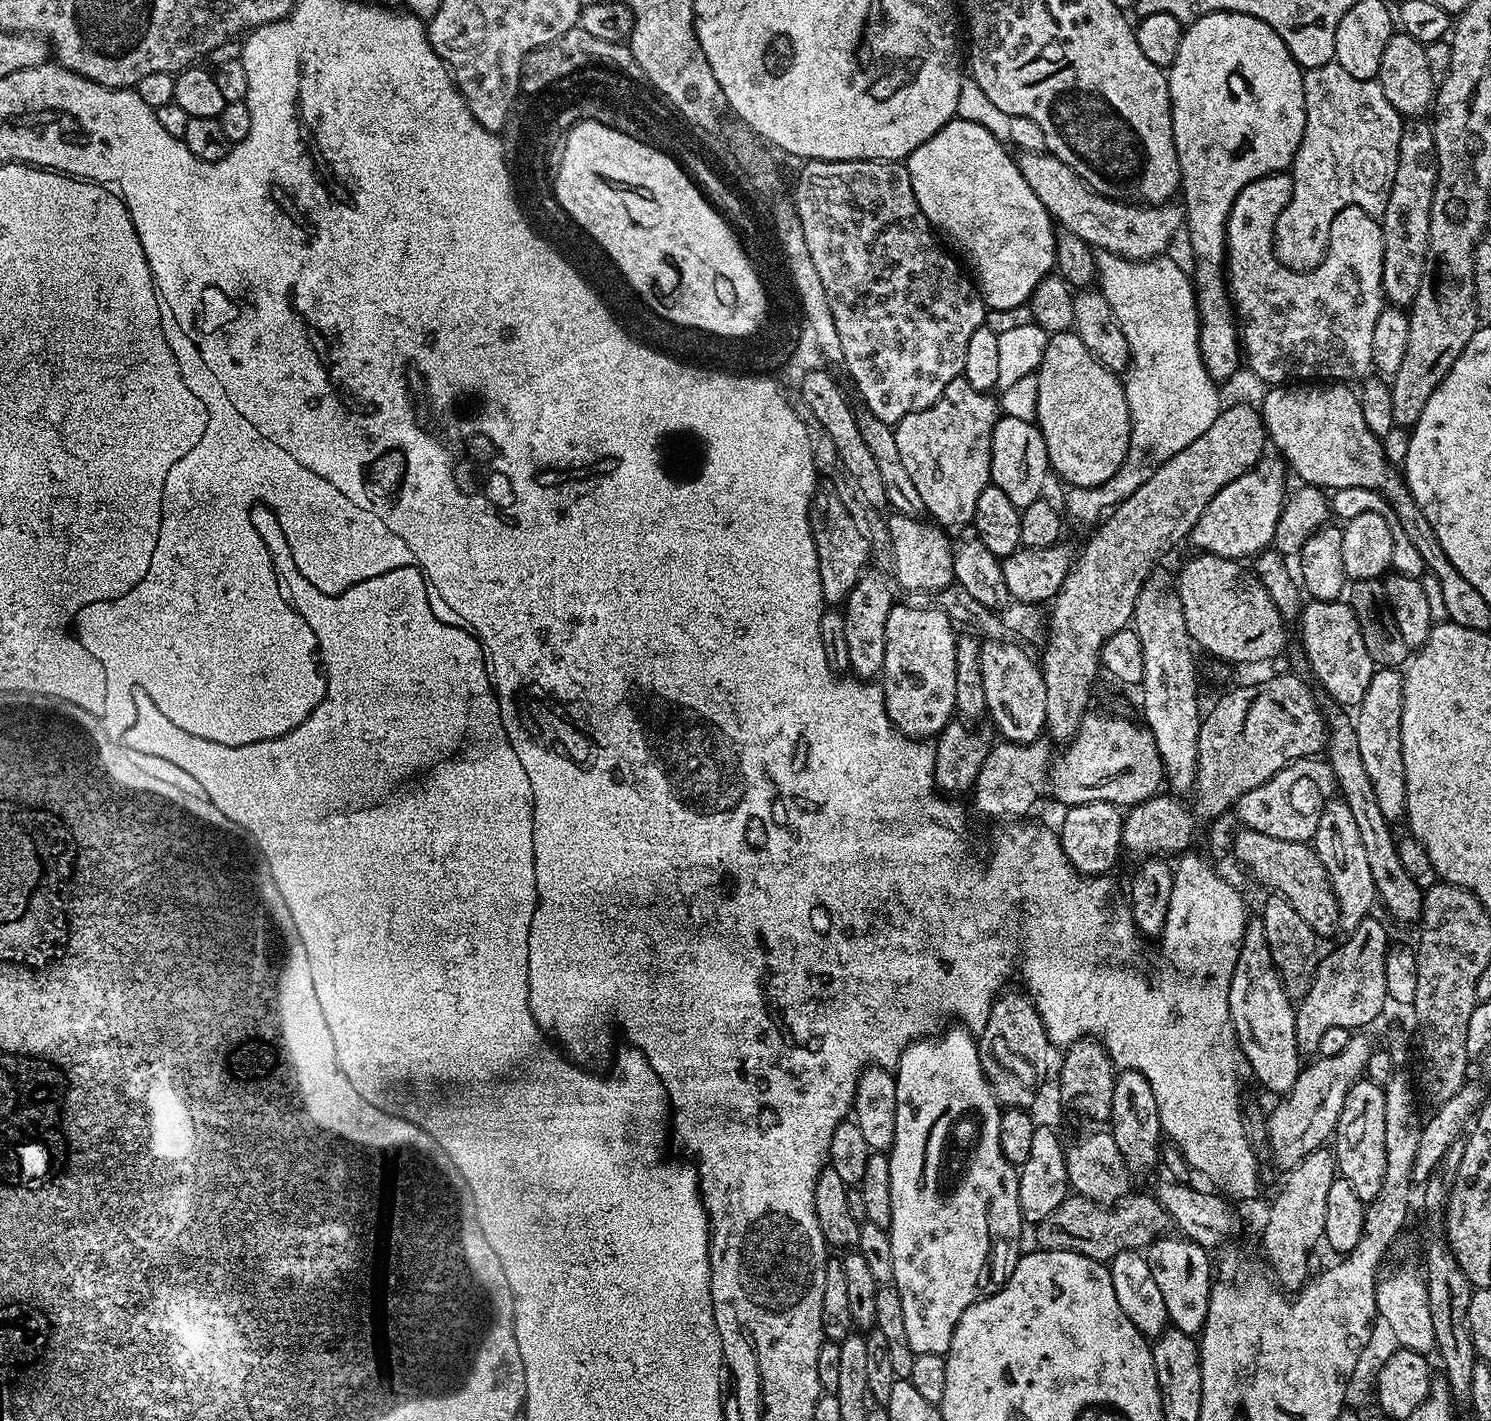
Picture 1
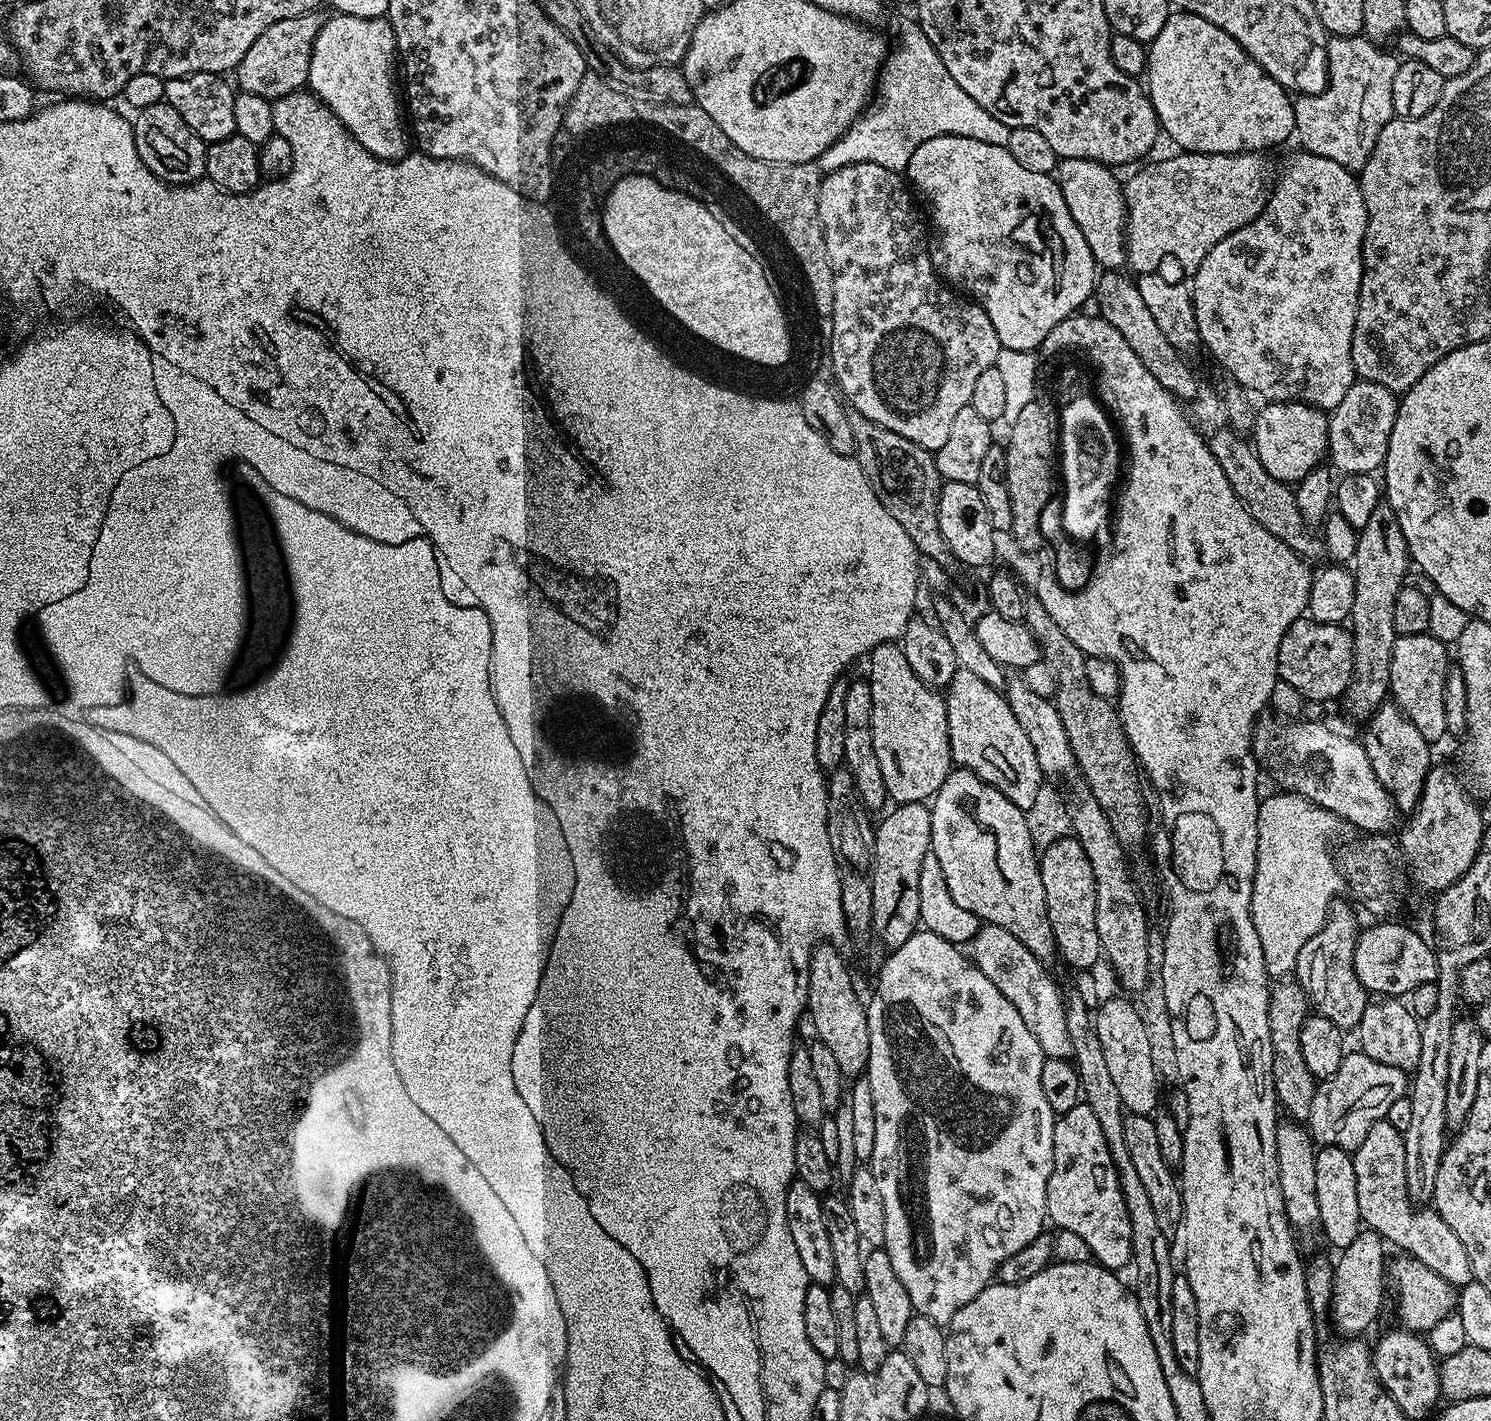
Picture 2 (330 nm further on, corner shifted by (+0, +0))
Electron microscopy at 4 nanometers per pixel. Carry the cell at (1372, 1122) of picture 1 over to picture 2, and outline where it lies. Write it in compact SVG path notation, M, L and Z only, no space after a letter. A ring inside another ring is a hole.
M1385 1118L1370 1126L1370 1134L1362 1138L1362 1146L1358 1146L1352 1153L1354 1178L1358 1178L1358 1210L1363 1227L1379 1234L1401 1253L1413 1256L1415 1260L1422 1262L1422 1266L1430 1266L1430 1270L1434 1270L1434 1274L1440 1275L1441 1278L1446 1278L1446 1282L1454 1286L1473 1283L1470 1258L1466 1258L1466 1246L1458 1242L1458 1234L1454 1234L1454 1230L1450 1230L1450 1226L1446 1226L1446 1222L1442 1222L1442 1218L1431 1207L1421 1207L1420 1216L1416 1213L1417 1205L1407 1192L1403 1142L1404 1133L1394 1130L1394 1126L1390 1126L1390 1122Z

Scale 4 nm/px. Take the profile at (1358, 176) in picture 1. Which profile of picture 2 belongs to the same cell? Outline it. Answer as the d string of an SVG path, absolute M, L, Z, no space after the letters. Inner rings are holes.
M1363 35L1329 36L1328 37L1328 84L1313 96L1297 95L1294 103L1296 119L1295 139L1300 139L1300 148L1305 152L1313 152L1322 158L1330 158L1330 162L1338 162L1346 171L1358 174L1366 166L1374 146L1378 142L1378 134L1394 119L1392 110L1392 91L1394 90L1394 74L1398 74L1400 60L1395 55L1384 52L1381 45L1372 43Z

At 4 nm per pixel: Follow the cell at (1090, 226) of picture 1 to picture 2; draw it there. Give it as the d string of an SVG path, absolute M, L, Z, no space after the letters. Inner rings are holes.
M1180 150L1177 151L1175 154L1177 156L1168 156L1165 158L1165 160L1158 161L1157 164L1145 163L1143 166L1140 166L1140 167L1145 166L1145 168L1138 169L1137 172L1134 173L1133 176L1129 178L1129 180L1125 179L1123 181L1122 187L1124 190L1124 201L1126 202L1126 206L1128 207L1128 227L1126 229L1126 262L1130 268L1132 266L1133 270L1131 269L1131 271L1133 273L1136 274L1155 273L1157 269L1159 269L1156 267L1158 267L1159 264L1163 262L1163 260L1168 260L1168 259L1177 260L1177 262L1180 263L1182 267L1188 268L1187 270L1196 269L1196 267L1199 266L1200 263L1202 262L1202 258L1206 258L1206 254L1210 254L1210 250L1214 246L1218 246L1218 242L1222 242L1222 238L1226 238L1230 234L1234 234L1234 230L1238 230L1239 228L1241 228L1242 226L1246 226L1250 222L1254 222L1254 218L1258 218L1258 214L1262 214L1262 210L1266 206L1266 202L1268 201L1269 195L1274 187L1274 171L1272 172L1272 164L1270 161L1267 160L1266 158L1267 155L1261 154L1259 152L1239 152L1238 154L1202 154L1201 152L1186 152Z

